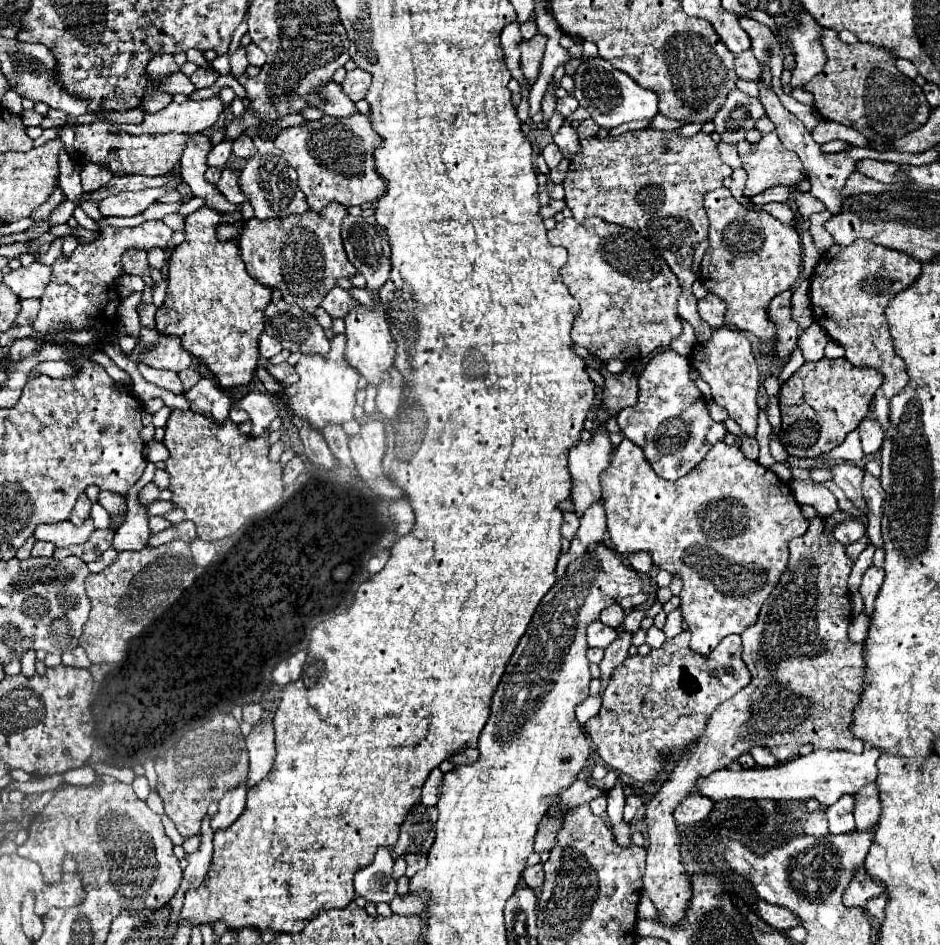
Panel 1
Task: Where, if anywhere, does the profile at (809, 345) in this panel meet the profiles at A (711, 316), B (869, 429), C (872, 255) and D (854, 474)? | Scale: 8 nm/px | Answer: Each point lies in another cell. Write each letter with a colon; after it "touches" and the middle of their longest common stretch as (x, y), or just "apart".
A: apart
B: apart
C: touches (822, 328)
D: apart

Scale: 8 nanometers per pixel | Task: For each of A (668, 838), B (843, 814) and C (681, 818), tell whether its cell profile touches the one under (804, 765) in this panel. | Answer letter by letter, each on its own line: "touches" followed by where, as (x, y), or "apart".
A: touches (839, 749)
B: touches (839, 798)
C: touches (705, 796)

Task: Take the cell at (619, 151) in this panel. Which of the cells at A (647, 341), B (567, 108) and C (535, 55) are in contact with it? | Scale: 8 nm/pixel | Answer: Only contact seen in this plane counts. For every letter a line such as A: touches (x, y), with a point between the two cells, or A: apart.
A: touches (650, 242)
B: apart
C: apart

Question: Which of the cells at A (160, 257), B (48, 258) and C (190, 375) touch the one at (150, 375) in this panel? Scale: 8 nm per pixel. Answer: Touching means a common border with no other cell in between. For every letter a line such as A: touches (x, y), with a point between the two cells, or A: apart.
A: apart
B: apart
C: touches (180, 380)

